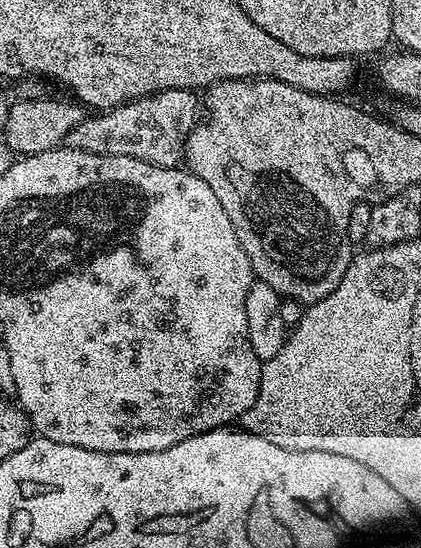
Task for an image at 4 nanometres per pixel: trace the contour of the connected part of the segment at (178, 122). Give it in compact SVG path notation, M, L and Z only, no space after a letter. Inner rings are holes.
M166 89L156 91L152 95L143 95L140 99L130 99L126 103L119 103L116 107L101 110L99 113L88 113L84 119L78 121L66 133L63 146L78 149L86 153L99 155L113 155L114 157L134 157L159 167L175 167L183 160L184 146L190 132L196 128L202 115L202 103L195 99L192 91L182 89Z

